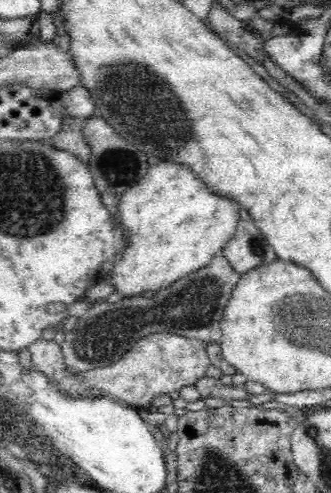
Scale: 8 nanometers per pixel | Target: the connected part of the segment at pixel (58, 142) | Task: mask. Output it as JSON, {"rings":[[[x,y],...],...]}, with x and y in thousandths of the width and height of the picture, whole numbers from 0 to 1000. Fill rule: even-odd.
{"rings":[[[205,235],[193,243],[184,266],[163,274],[148,290],[157,290],[172,302],[224,310],[248,329],[266,329],[275,306],[269,306],[269,292],[251,282],[251,266],[245,266],[251,252],[257,252],[257,241]]]}

